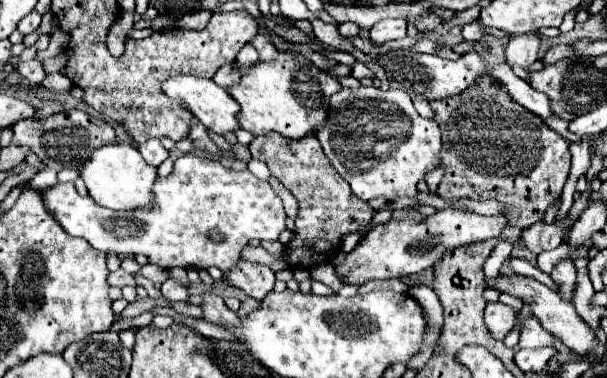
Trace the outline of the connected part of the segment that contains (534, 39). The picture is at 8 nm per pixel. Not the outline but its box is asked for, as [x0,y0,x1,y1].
[506,31,540,67]

